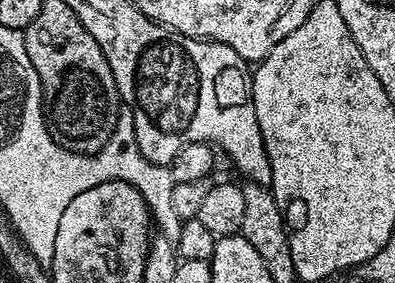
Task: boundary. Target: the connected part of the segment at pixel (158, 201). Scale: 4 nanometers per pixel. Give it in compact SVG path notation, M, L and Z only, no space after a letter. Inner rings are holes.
M120 137L114 138L112 143L94 154L93 163L97 163L97 179L93 179L93 187L106 183L107 180L122 180L138 188L140 195L149 207L150 216L158 234L165 237L173 246L177 245L183 221L172 208L172 192L175 181L172 170L168 166L151 162L143 157L135 143L127 139L123 141Z

